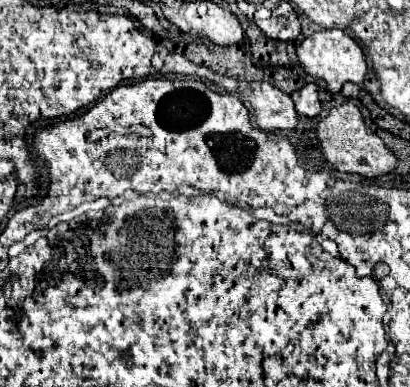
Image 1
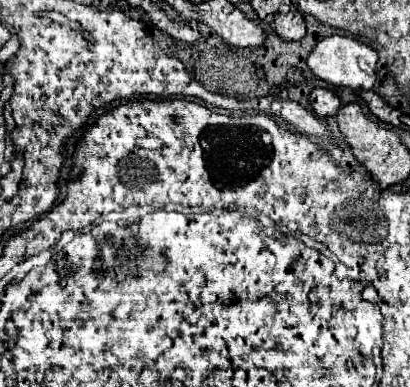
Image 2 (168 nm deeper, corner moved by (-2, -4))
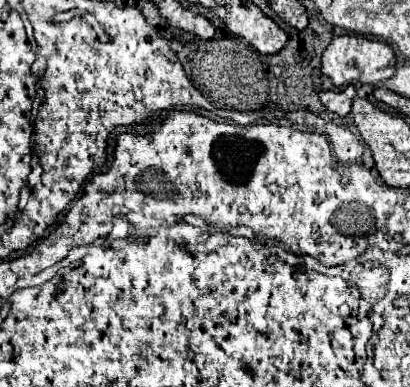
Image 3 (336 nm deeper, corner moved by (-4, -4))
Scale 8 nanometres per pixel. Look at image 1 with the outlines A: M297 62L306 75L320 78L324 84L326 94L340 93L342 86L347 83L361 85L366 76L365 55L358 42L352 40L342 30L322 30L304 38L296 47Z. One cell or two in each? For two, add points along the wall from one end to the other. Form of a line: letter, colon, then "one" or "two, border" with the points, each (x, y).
A: one

